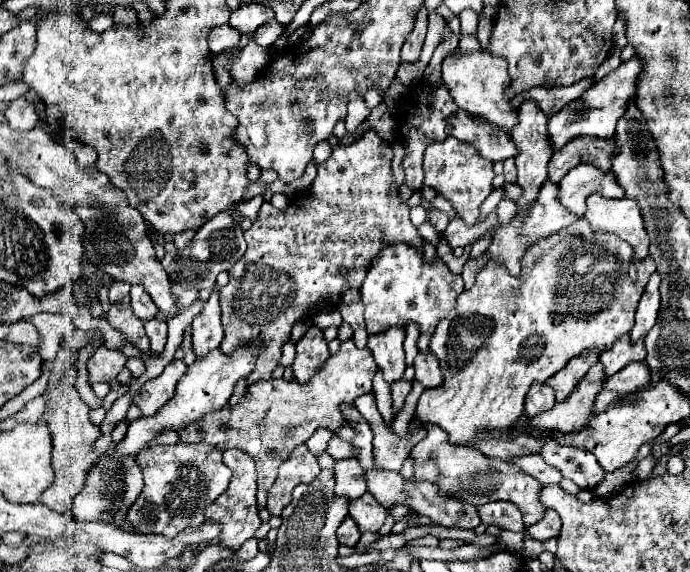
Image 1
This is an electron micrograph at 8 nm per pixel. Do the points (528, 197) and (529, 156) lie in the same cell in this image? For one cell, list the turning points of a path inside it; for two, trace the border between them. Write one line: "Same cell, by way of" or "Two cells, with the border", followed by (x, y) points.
Same cell, by way of (528, 177)

